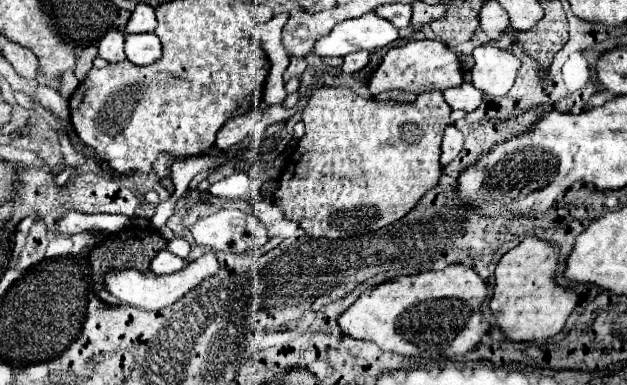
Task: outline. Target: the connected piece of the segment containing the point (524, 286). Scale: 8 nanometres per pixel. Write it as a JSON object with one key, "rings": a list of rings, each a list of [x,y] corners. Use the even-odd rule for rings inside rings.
{"rings":[[[536,236],[524,238],[516,248],[508,250],[496,266],[496,286],[492,302],[488,302],[500,332],[512,342],[534,342],[538,338],[550,338],[564,328],[566,318],[578,304],[578,296],[572,290],[558,288],[554,282],[554,270],[558,260],[558,248],[550,242],[542,242]]]}

